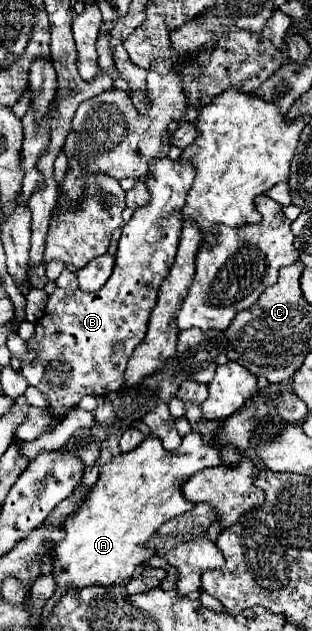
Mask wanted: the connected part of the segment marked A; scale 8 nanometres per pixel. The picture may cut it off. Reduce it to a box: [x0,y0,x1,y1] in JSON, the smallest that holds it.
[55,393,275,589]

